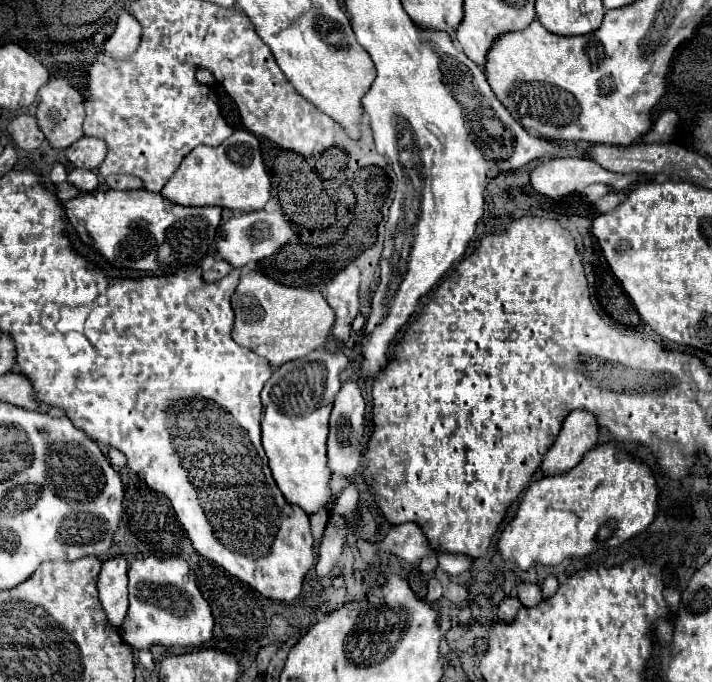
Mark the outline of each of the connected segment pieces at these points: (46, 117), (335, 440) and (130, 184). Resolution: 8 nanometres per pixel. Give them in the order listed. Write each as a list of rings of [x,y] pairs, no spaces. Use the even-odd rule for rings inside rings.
[[[50,79],[42,89],[40,89],[40,103],[36,109],[36,119],[40,131],[46,135],[46,141],[50,143],[52,149],[66,149],[72,143],[76,143],[84,133],[82,133],[82,123],[84,123],[84,97],[70,87],[66,79]]]
[[[346,379],[342,383],[342,389],[338,391],[336,399],[334,399],[334,409],[332,409],[332,417],[330,417],[330,435],[328,435],[328,467],[332,469],[332,473],[350,477],[362,463],[362,433],[364,433],[364,397],[362,391],[358,387],[358,383],[354,379]]]
[[[110,175],[106,177],[106,185],[116,191],[132,191],[132,189],[140,189],[142,181],[138,177],[128,177],[128,175]]]

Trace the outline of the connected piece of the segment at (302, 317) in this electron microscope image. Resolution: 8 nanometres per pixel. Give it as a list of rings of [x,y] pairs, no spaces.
[[[250,271],[240,279],[236,293],[232,295],[232,309],[236,315],[232,339],[268,359],[272,367],[302,359],[310,351],[324,347],[334,323],[334,311],[320,291],[286,287],[260,271]]]

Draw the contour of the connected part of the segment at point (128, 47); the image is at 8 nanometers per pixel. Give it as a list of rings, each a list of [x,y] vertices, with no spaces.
[[[124,11],[120,15],[118,23],[116,23],[116,29],[114,29],[112,37],[104,45],[104,53],[112,55],[116,59],[130,57],[138,49],[140,39],[142,39],[142,27],[140,27],[140,23],[130,13]]]

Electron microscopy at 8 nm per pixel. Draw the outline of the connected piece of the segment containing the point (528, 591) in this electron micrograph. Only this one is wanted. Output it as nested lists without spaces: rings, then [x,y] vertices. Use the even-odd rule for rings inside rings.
[[[528,581],[521,582],[517,587],[517,596],[523,606],[534,607],[542,601],[540,587]]]

